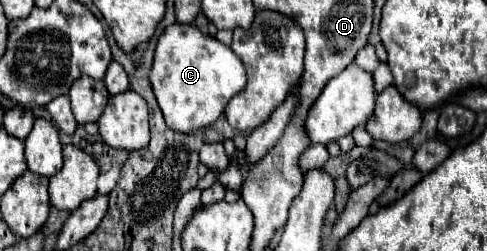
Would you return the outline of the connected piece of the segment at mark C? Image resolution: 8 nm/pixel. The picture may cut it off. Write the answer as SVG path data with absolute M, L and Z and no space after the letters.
M172 24L158 40L150 82L168 128L192 132L212 126L226 104L246 88L246 70L230 46L200 32L194 24Z

